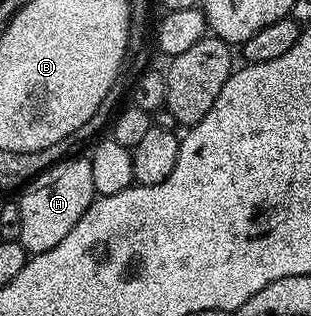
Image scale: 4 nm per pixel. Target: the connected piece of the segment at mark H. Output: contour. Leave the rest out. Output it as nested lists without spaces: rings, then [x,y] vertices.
[[[68,156],[52,164],[48,170],[28,182],[18,195],[21,208],[21,236],[19,243],[27,249],[28,255],[49,252],[49,248],[57,248],[69,232],[73,232],[73,224],[85,216],[85,212],[95,201],[97,195],[93,188],[93,168],[86,157]]]

